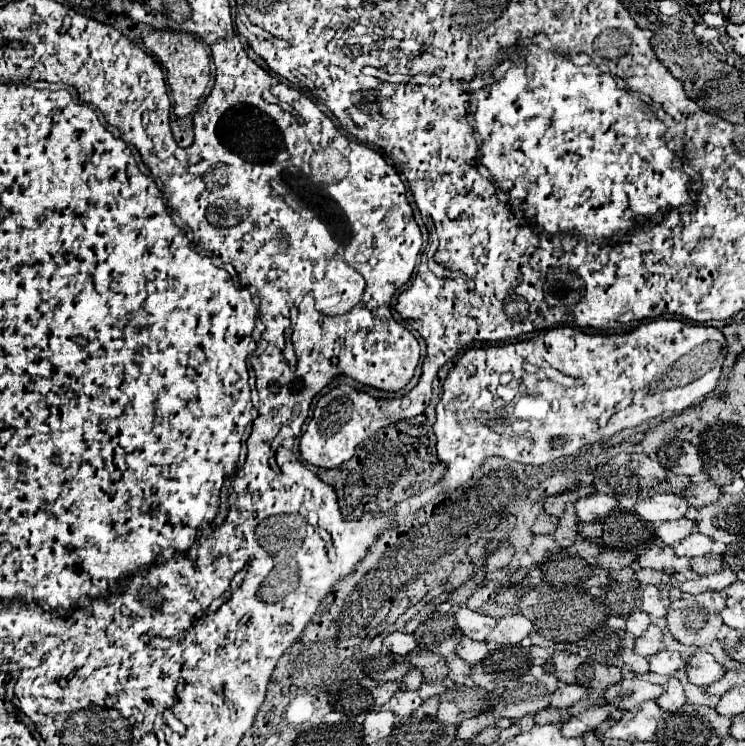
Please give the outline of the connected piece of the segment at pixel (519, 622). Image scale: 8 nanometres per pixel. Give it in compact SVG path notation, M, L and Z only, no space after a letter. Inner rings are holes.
M514 614L514 616L504 616L498 620L496 630L492 630L492 640L494 642L508 642L508 644L518 644L524 638L530 636L530 632L534 630L534 622L524 618L522 614Z

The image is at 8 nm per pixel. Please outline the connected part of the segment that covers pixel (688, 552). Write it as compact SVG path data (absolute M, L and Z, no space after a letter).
M694 532L690 534L690 538L686 538L684 542L680 542L674 550L678 556L686 556L686 558L696 558L696 556L706 556L712 552L714 540L706 534Z

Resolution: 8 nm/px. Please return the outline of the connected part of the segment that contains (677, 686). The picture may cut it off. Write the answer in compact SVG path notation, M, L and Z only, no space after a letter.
M670 678L670 680L668 680L666 690L664 690L664 694L660 696L658 704L660 704L662 710L668 710L668 712L676 712L678 708L682 708L682 706L686 704L686 694L684 694L682 682L680 682L678 678Z

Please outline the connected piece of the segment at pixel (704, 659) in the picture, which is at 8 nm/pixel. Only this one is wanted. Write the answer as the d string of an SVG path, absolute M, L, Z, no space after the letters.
M696 652L690 656L690 664L688 664L686 672L688 672L688 678L692 684L708 686L708 684L716 682L718 676L722 676L726 672L726 668L722 664L718 664L712 654Z

